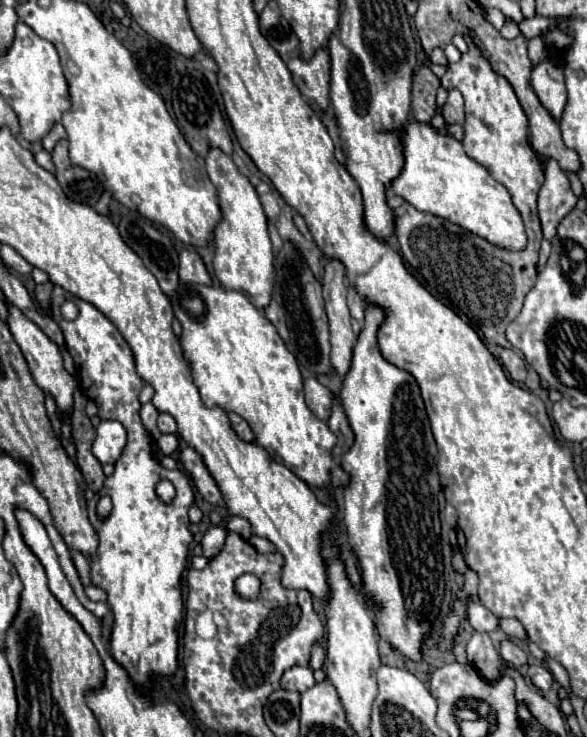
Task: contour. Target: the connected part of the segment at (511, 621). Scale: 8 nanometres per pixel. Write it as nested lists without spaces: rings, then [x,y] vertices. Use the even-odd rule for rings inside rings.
[[[501,618],[499,620],[499,628],[507,634],[507,636],[517,636],[517,638],[523,638],[525,636],[525,630],[523,630],[523,626],[521,626],[521,622],[519,620],[515,620],[515,618]]]

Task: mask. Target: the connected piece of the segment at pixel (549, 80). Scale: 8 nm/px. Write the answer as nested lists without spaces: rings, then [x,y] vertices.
[[[551,60],[539,62],[537,66],[533,66],[531,84],[533,84],[533,90],[539,96],[541,104],[547,108],[547,112],[555,120],[561,120],[561,114],[563,114],[565,102],[567,102],[567,90],[565,90],[561,66]]]

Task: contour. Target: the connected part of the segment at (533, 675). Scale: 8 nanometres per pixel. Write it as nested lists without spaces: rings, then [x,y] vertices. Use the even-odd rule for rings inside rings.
[[[529,666],[529,678],[541,692],[547,692],[555,682],[553,674],[545,666]]]

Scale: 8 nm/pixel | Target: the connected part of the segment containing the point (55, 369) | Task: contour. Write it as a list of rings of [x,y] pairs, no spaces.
[[[7,302],[7,308],[9,308],[9,318],[7,318],[9,330],[11,330],[13,338],[15,338],[15,342],[19,344],[19,348],[21,348],[27,364],[29,364],[29,370],[31,370],[35,382],[37,382],[37,386],[45,394],[51,394],[55,398],[59,410],[71,412],[73,392],[75,392],[75,378],[63,368],[63,358],[61,358],[61,352],[59,352],[57,344],[37,324],[33,324],[17,306],[13,306],[11,302]]]

